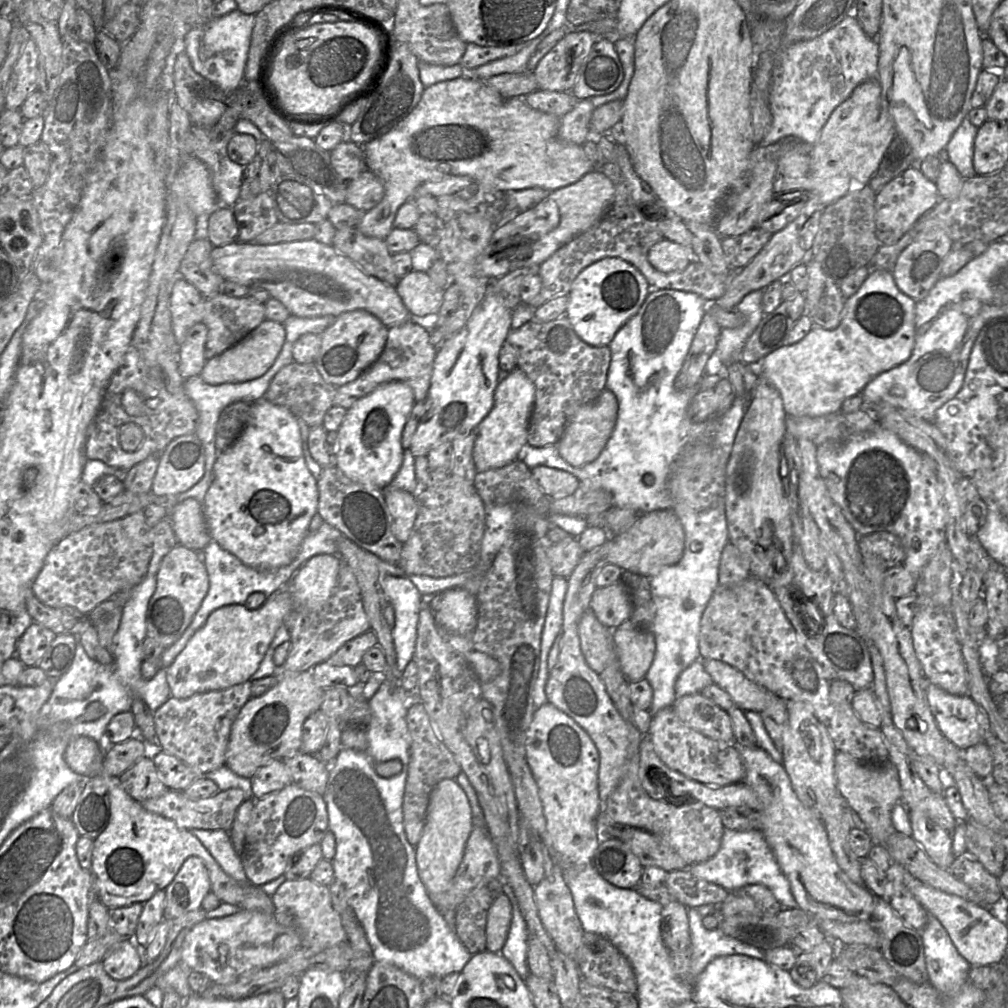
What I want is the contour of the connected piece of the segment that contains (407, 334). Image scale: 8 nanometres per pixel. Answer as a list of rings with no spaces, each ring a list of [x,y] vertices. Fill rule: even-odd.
[[[415,321],[388,328],[387,341],[378,359],[355,380],[336,388],[333,406],[348,410],[360,398],[393,381],[408,384],[413,390],[415,402],[424,402],[429,391],[437,351],[429,341],[429,331]]]

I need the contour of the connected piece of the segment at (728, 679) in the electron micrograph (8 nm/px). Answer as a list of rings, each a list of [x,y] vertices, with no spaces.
[[[705,659],[703,664],[713,682],[729,693],[735,705],[743,711],[760,713],[771,703],[772,697],[777,696],[725,662]]]

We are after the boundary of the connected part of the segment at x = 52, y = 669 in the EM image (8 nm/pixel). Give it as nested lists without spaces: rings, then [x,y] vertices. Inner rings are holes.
[[[57,635],[37,666],[45,672],[49,679],[59,679],[71,667],[76,645],[77,636]]]

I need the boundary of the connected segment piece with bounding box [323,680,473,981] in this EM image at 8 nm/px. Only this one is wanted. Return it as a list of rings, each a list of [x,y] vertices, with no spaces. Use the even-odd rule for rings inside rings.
[[[381,682],[377,692],[368,701],[370,718],[365,727],[367,750],[340,750],[330,764],[323,799],[328,814],[328,830],[334,834],[336,842],[335,856],[331,860],[334,879],[345,887],[348,906],[353,908],[365,931],[374,960],[392,964],[422,981],[429,976],[444,977],[452,972],[461,972],[473,955],[430,900],[418,874],[415,847],[408,842],[404,831],[402,805],[411,745],[406,715],[409,707],[419,701],[417,690],[408,693],[399,683]],[[392,760],[401,762],[401,771],[390,777],[378,775],[378,764]]]

